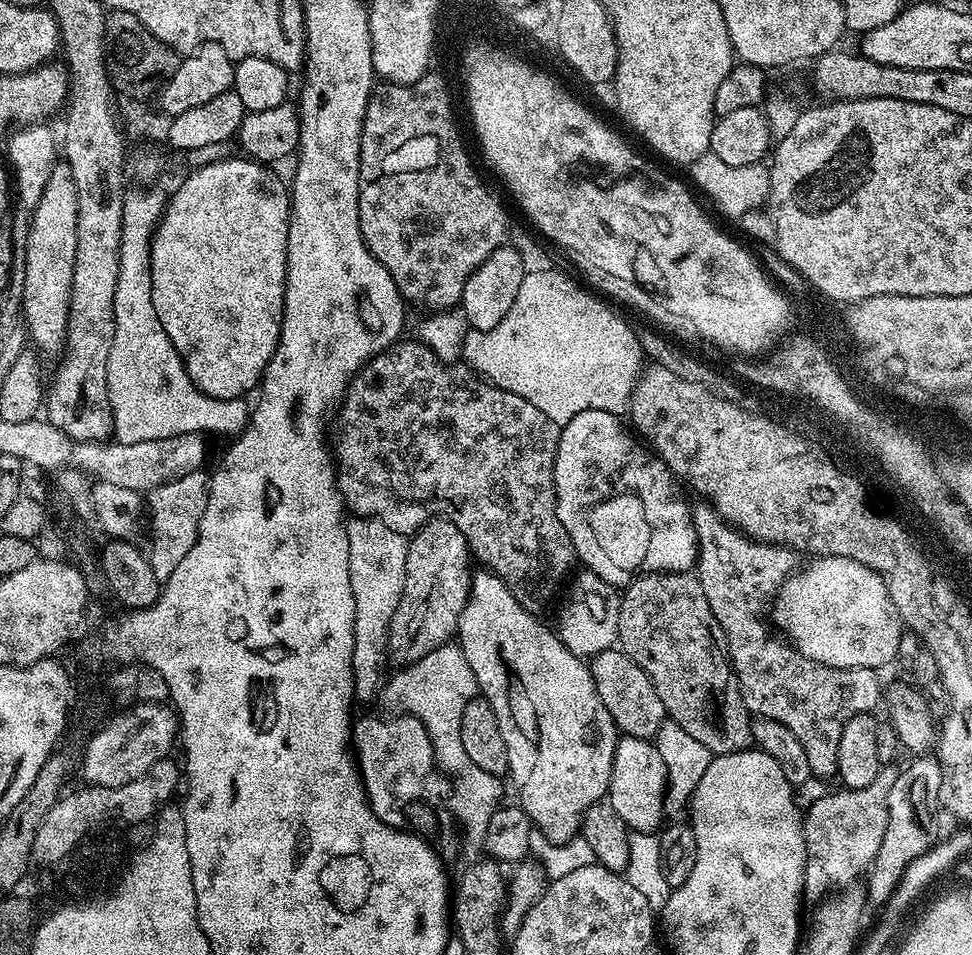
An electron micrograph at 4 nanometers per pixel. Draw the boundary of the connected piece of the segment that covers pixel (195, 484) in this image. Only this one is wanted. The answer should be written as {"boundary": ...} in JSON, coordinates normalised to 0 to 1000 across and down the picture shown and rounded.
{"boundary":[[[209,493],[197,494],[174,507],[165,507],[150,519],[150,532],[156,535],[156,595],[162,601],[172,601],[191,584],[202,570],[202,556],[208,542],[208,534],[214,525],[215,499]]]}

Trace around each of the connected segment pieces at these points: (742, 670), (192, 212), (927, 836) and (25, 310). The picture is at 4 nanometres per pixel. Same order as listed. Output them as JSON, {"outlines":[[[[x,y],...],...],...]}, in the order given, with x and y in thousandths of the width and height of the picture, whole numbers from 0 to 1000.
{"outlines":[[[[724,526],[712,532],[712,550],[716,556],[718,579],[714,601],[720,606],[722,622],[726,622],[726,630],[730,630],[730,639],[735,647],[739,647],[739,655],[743,655],[745,661],[744,673],[747,675],[747,686],[755,705],[755,716],[767,743],[775,751],[787,750],[796,756],[805,756],[805,760],[809,760],[809,764],[813,764],[813,769],[817,769],[817,773],[825,777],[825,785],[829,785],[829,798],[833,798],[836,814],[859,814],[862,802],[862,777],[866,773],[870,756],[888,746],[896,747],[897,740],[906,736],[907,713],[901,709],[904,708],[902,701],[855,699],[837,693],[814,674],[800,668],[799,663],[789,652],[786,654],[782,650],[782,640],[785,637],[787,640],[788,629],[799,619],[801,613],[820,598],[821,582],[816,575],[808,574],[806,570],[787,570],[785,565],[766,561],[761,554],[747,548],[736,532]]],[[[231,165],[220,169],[210,175],[203,175],[185,193],[185,198],[172,210],[169,224],[165,228],[156,247],[156,269],[154,270],[154,287],[156,288],[156,311],[158,312],[158,329],[163,329],[163,337],[167,337],[167,346],[175,354],[179,366],[183,366],[185,377],[193,388],[198,401],[213,415],[225,419],[242,419],[250,416],[269,401],[272,384],[278,379],[285,360],[288,359],[288,338],[292,332],[292,292],[296,286],[296,227],[298,225],[298,201],[292,193],[279,180],[279,175],[258,165],[239,168]]],[[[959,790],[943,792],[938,798],[939,800],[932,801],[926,809],[921,809],[914,828],[914,868],[909,874],[909,887],[901,896],[891,917],[894,948],[908,949],[926,925],[930,909],[958,888],[965,875],[959,868],[959,859],[955,854],[965,850],[964,834],[969,820],[967,800]]],[[[68,170],[56,173],[43,199],[43,207],[32,219],[31,226],[33,236],[29,239],[29,252],[25,255],[23,339],[26,345],[29,342],[29,352],[34,360],[32,363],[46,374],[58,375],[65,370],[66,355],[70,349],[70,317],[76,291],[80,237],[80,203]]]]}

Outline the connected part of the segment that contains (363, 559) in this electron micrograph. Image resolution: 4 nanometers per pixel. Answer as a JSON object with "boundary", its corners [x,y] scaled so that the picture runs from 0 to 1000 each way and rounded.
{"boundary":[[[362,542],[356,549],[360,568],[360,618],[362,619],[362,727],[367,734],[379,737],[392,728],[391,703],[395,699],[395,687],[399,677],[399,661],[410,627],[414,626],[418,605],[418,582],[421,562],[401,555],[386,542]]]}

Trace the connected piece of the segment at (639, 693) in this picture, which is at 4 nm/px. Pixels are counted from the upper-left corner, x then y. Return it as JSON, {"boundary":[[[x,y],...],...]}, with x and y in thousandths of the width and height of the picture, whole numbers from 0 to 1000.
{"boundary":[[[634,676],[608,688],[607,698],[615,731],[619,731],[619,739],[628,743],[628,752],[634,758],[635,768],[657,775],[675,773],[685,757],[685,747],[681,731],[677,731],[677,723],[673,723],[666,706]]]}

